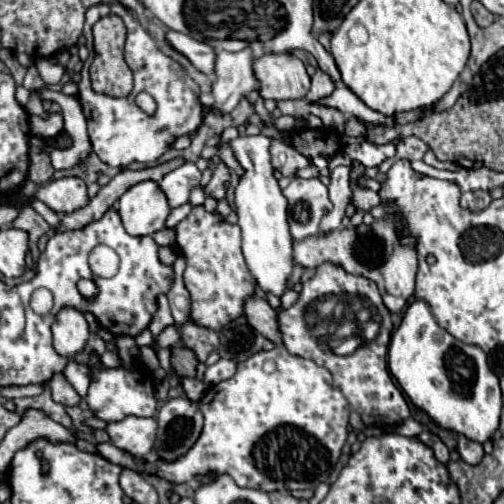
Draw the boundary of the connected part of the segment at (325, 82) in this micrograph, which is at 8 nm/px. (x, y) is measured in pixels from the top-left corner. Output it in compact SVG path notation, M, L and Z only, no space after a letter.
M316 71L314 73L314 77L312 77L312 87L310 87L310 91L306 93L306 101L308 103L314 103L314 101L318 101L318 99L324 99L326 95L330 95L330 91L334 91L334 83L332 83L332 79L324 73L324 71Z

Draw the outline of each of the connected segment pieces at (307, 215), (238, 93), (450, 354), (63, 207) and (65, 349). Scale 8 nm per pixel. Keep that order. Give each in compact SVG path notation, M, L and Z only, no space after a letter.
M292 179L282 191L288 199L288 223L290 235L300 241L318 233L320 219L330 211L328 189L320 179Z
M246 47L238 53L228 53L228 51L220 51L216 55L216 69L214 69L214 85L212 85L212 97L214 97L214 103L212 103L212 109L218 113L218 115L228 115L238 103L240 99L252 91L252 89L258 89L258 79L254 77L254 71L252 71L252 51Z
M414 301L392 335L388 367L408 399L430 415L430 419L452 433L460 433L476 443L486 443L500 427L502 391L498 377L490 371L486 353L454 339L442 329L424 301Z
M64 177L46 183L40 189L34 189L34 183L26 181L20 189L22 195L34 197L44 201L50 209L56 213L72 213L88 203L88 193L86 193L86 183L78 177Z
M62 309L52 325L52 337L56 353L66 359L74 359L78 353L84 351L90 337L84 315L76 309Z

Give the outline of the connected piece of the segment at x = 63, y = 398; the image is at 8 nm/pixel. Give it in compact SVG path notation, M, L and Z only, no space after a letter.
M56 373L52 379L50 379L50 389L52 389L52 399L62 403L62 405L68 405L68 407L76 407L82 397L76 393L76 389L64 379L62 373Z

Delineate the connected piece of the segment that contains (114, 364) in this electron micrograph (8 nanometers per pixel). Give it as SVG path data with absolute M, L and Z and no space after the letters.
M106 351L106 353L100 357L100 367L102 367L102 369L118 369L118 367L124 367L124 363L122 363L122 359L120 359L116 353Z

